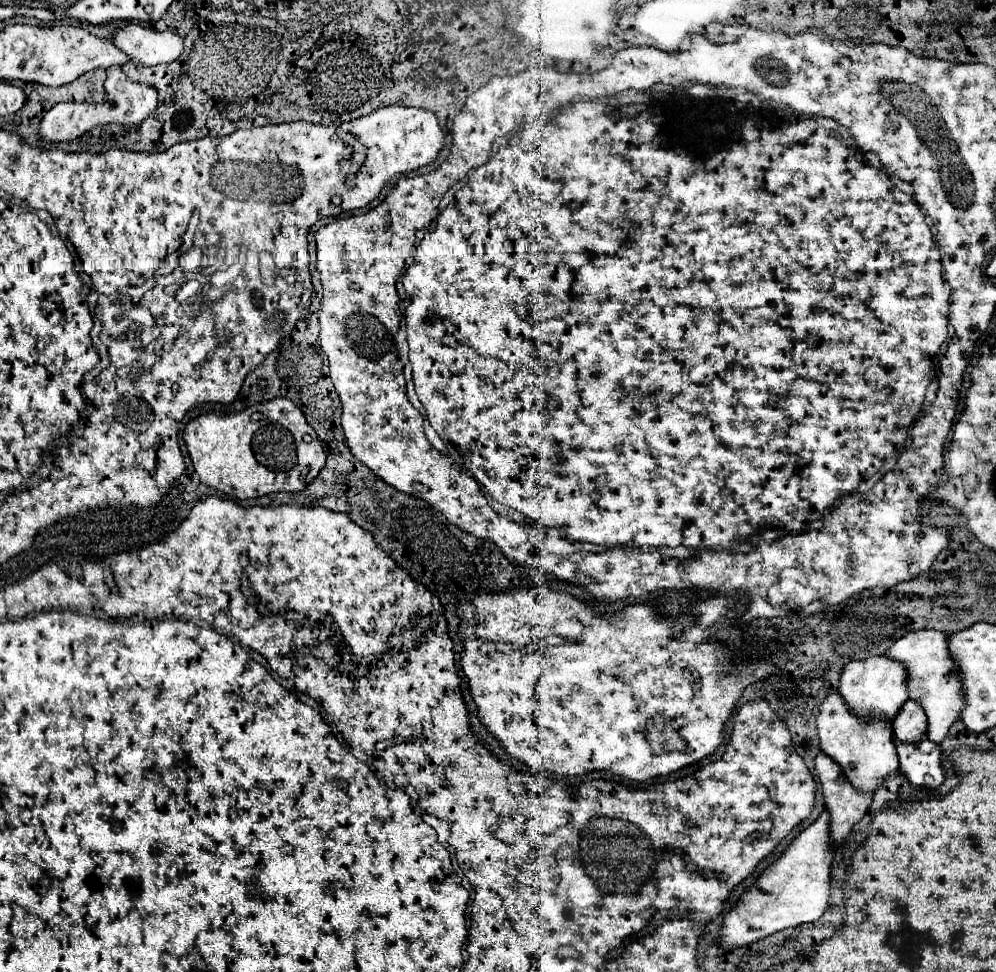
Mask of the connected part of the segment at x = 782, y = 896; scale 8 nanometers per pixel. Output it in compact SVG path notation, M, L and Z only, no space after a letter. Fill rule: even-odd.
M822 812L818 820L804 828L786 852L782 852L782 856L758 876L756 884L744 890L740 900L724 916L718 930L718 946L724 952L732 952L738 946L748 946L778 930L800 926L804 922L816 922L828 908L830 864L832 848L828 838L828 812Z

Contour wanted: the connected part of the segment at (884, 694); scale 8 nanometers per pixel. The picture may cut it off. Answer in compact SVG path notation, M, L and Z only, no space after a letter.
M872 656L866 660L848 662L842 670L838 694L844 700L846 708L862 722L886 720L892 722L902 704L908 700L904 692L904 670L898 662L888 662L884 656Z

